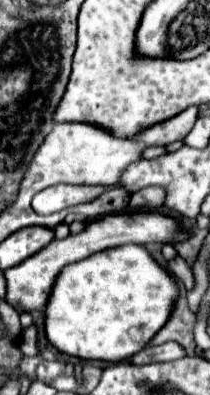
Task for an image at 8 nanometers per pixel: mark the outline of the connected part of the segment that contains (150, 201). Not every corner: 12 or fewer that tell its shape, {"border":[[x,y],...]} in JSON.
{"border":[[146,187],[132,195],[130,209],[158,209],[164,203],[162,187]]}

